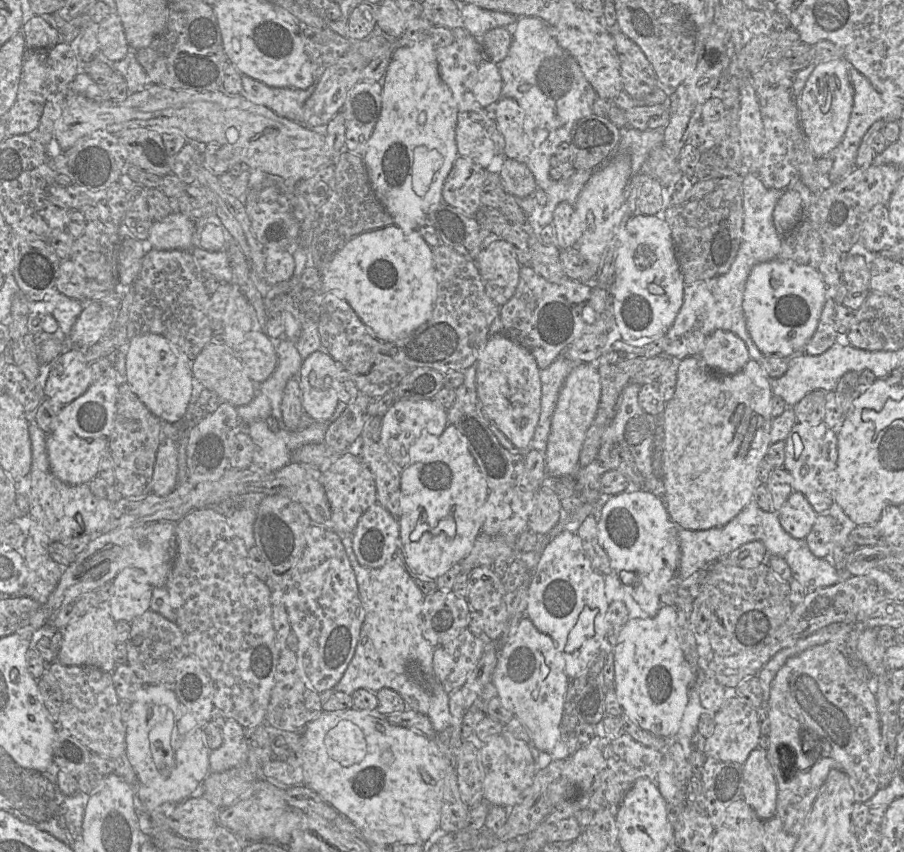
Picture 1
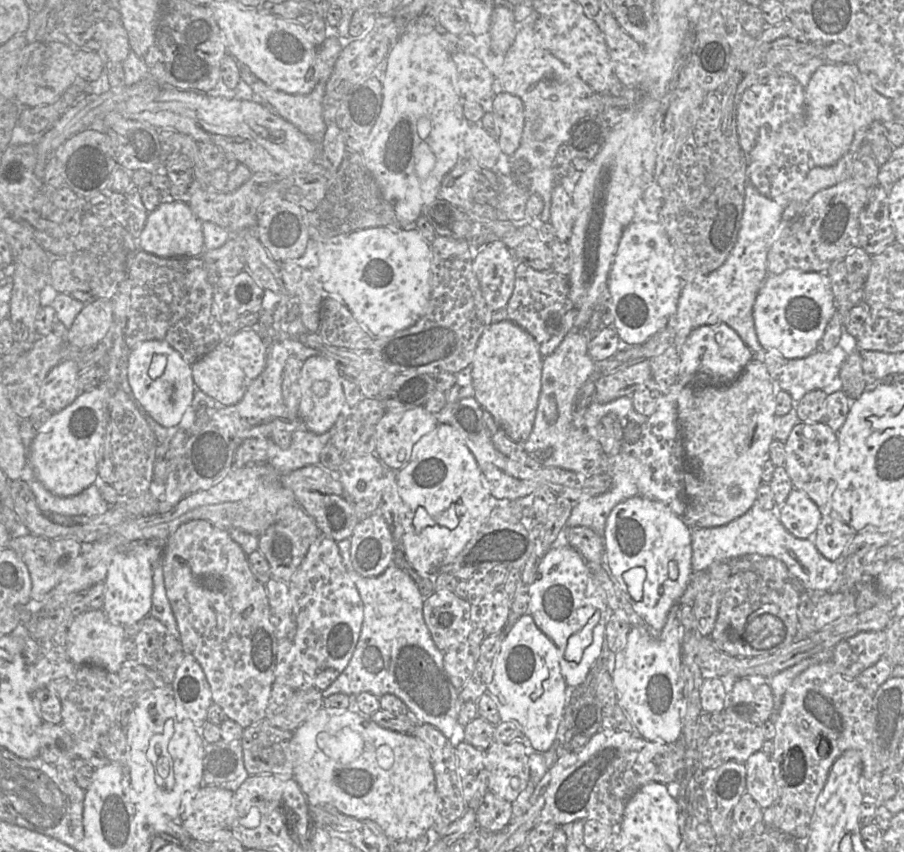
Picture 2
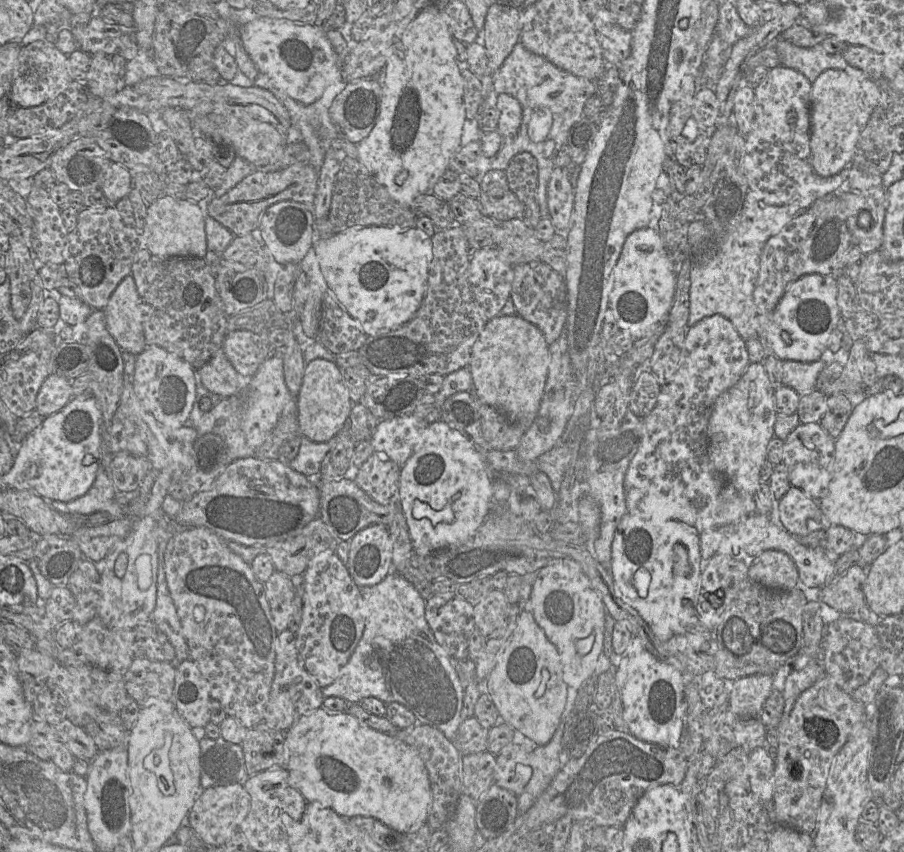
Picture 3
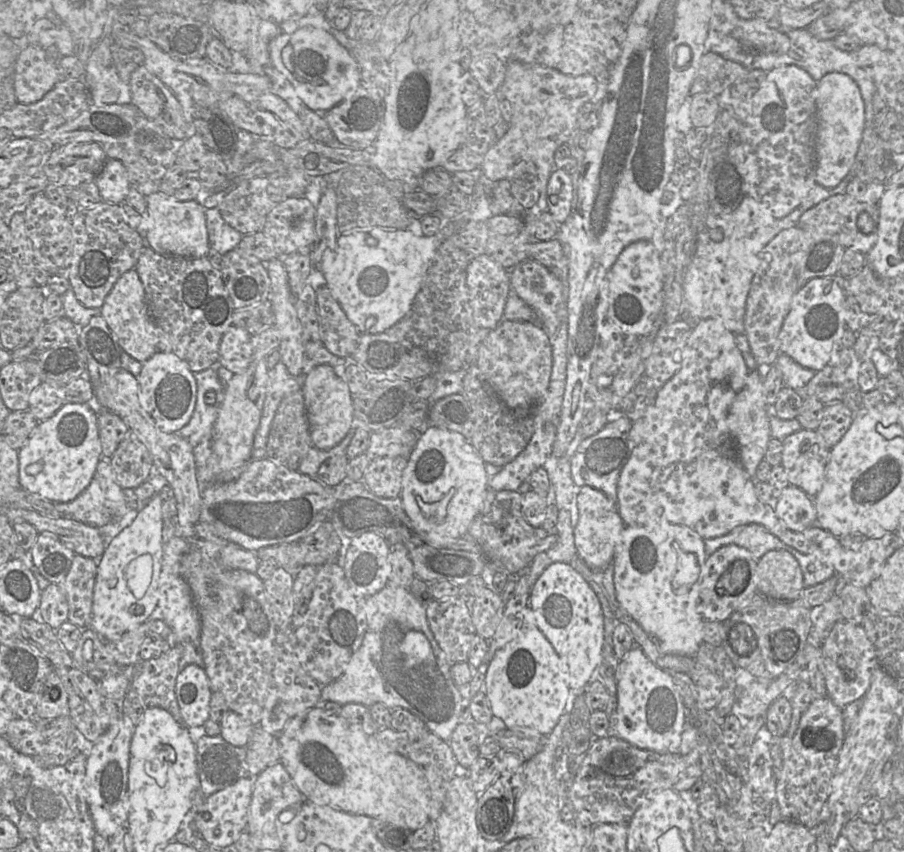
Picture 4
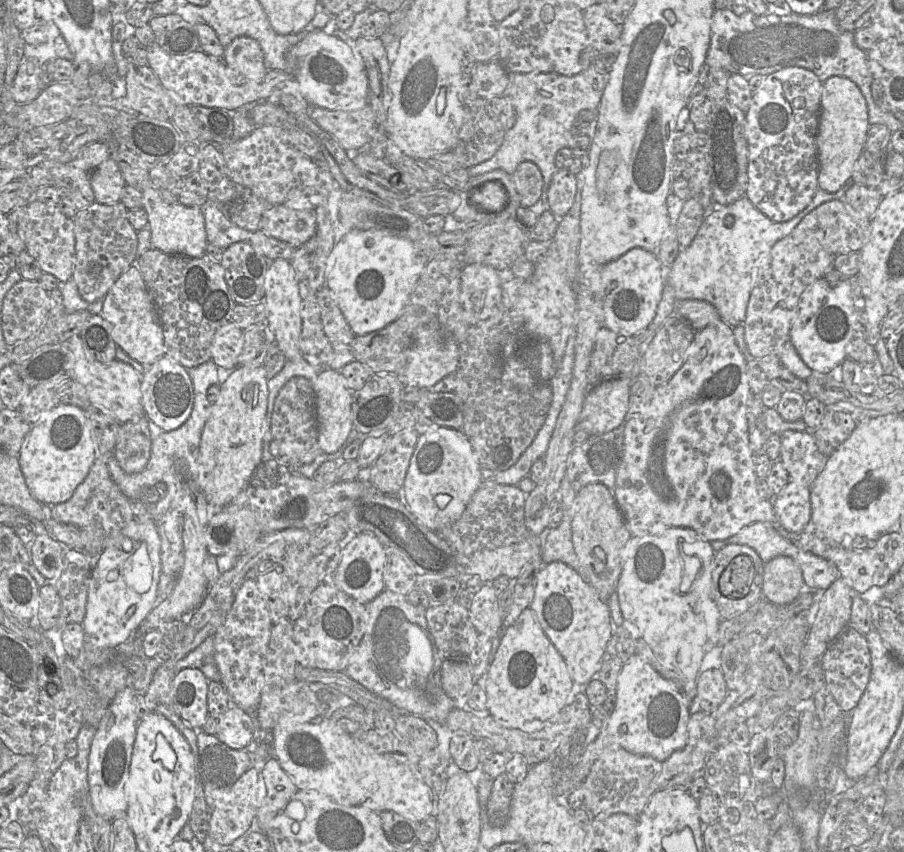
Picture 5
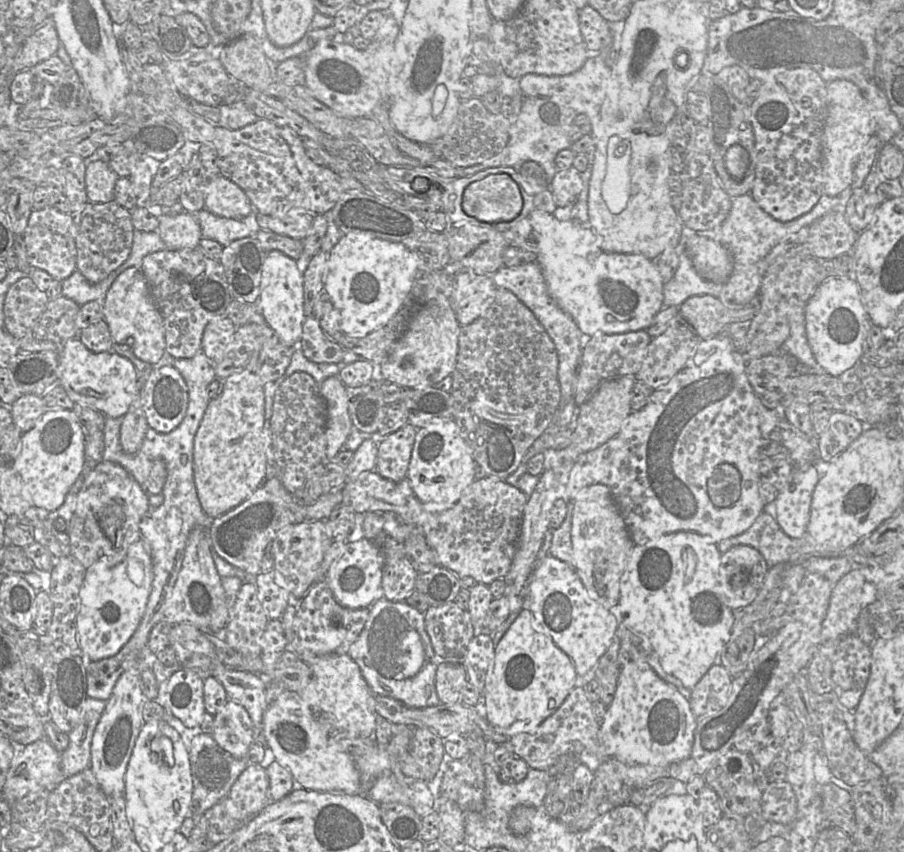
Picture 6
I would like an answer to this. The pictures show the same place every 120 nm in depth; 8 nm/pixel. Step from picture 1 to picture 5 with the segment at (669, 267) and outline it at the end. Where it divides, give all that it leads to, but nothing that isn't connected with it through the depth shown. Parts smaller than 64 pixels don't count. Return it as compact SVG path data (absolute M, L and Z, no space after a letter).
M635 247L606 262L596 274L584 272L582 279L589 279L591 289L599 291L604 309L603 325L616 333L633 336L653 321L662 298L666 270L656 253Z

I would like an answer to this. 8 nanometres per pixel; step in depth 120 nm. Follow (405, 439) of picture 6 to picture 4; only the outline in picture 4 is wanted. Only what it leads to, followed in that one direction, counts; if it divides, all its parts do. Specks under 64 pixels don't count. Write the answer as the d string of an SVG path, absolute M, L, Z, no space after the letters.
M404 456L374 458L369 461L362 481L376 496L388 499L399 497L407 460Z

